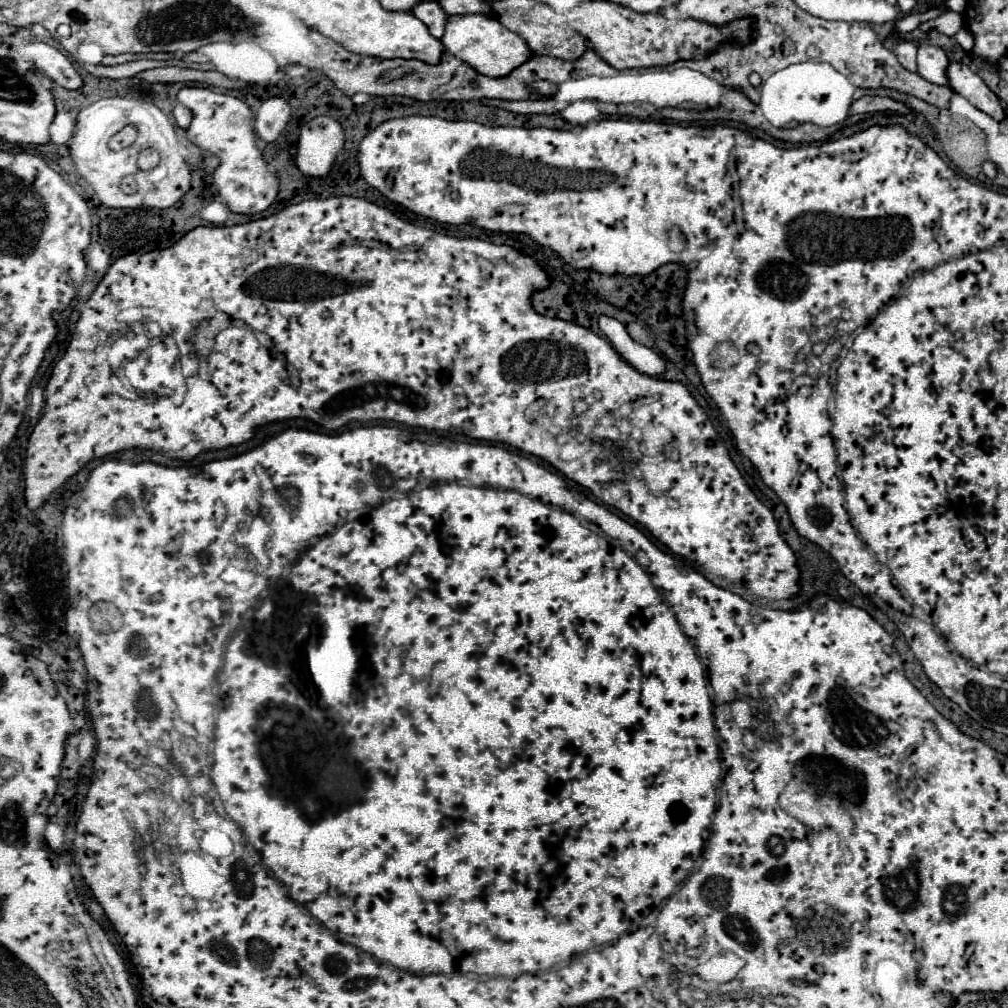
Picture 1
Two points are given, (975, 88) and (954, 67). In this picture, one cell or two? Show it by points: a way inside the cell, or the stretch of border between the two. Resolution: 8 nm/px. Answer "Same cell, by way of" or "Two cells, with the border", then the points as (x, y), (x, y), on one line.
Same cell, by way of (966, 83)

